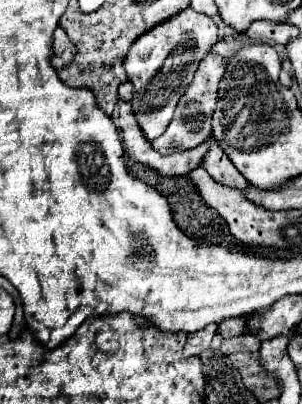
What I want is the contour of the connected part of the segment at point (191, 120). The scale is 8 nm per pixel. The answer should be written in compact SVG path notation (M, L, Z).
M209 53L207 59L203 59L203 63L199 63L199 69L195 73L195 79L193 83L187 87L183 99L179 101L179 107L175 109L175 117L173 121L169 123L167 131L157 137L153 141L153 149L161 155L169 155L173 151L185 151L185 149L193 149L197 145L201 145L203 141L211 139L213 137L213 131L211 131L211 117L213 117L213 111L215 111L215 105L217 105L217 91L219 91L219 81L225 73L225 59L215 55L215 53Z

